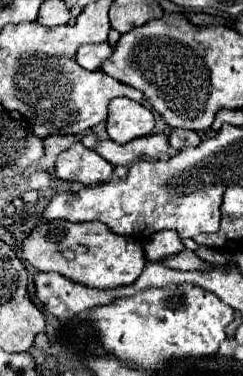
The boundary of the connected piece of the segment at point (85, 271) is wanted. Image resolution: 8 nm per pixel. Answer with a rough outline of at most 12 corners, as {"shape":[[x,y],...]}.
{"shape":[[46,221],[20,257],[92,289],[130,285],[142,245],[104,223]]}

